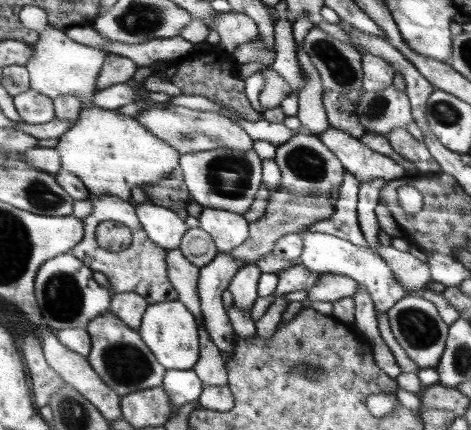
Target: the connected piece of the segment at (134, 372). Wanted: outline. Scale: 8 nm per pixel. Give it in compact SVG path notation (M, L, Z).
M111 310L97 316L87 327L92 338L92 350L87 359L91 367L104 379L105 385L112 387L123 396L144 389L156 388L163 384L168 369L161 365L151 350L145 346L140 333L128 326Z

